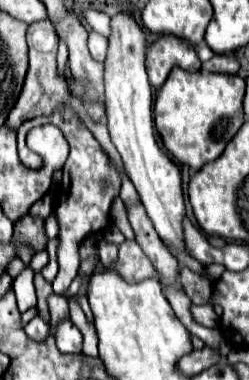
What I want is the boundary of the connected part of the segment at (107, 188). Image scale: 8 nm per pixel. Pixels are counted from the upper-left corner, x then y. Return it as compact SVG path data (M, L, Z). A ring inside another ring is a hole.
M62 107L60 111L56 111L50 117L36 117L30 121L24 121L24 125L18 129L18 153L22 161L28 163L38 163L38 157L26 147L24 139L26 133L32 127L38 125L46 125L52 123L56 127L60 127L60 131L64 133L68 145L70 145L70 157L64 165L64 203L56 203L56 219L60 225L60 233L58 233L58 275L52 281L54 293L64 293L70 283L74 281L74 277L78 275L78 265L80 265L80 257L78 257L78 245L90 235L90 233L98 233L104 231L108 221L110 221L110 205L112 199L118 195L120 191L120 177L114 169L110 169L108 165L108 155L104 153L104 149L100 147L100 143L94 139L94 135L86 129L86 125L76 117L76 113L72 109Z

